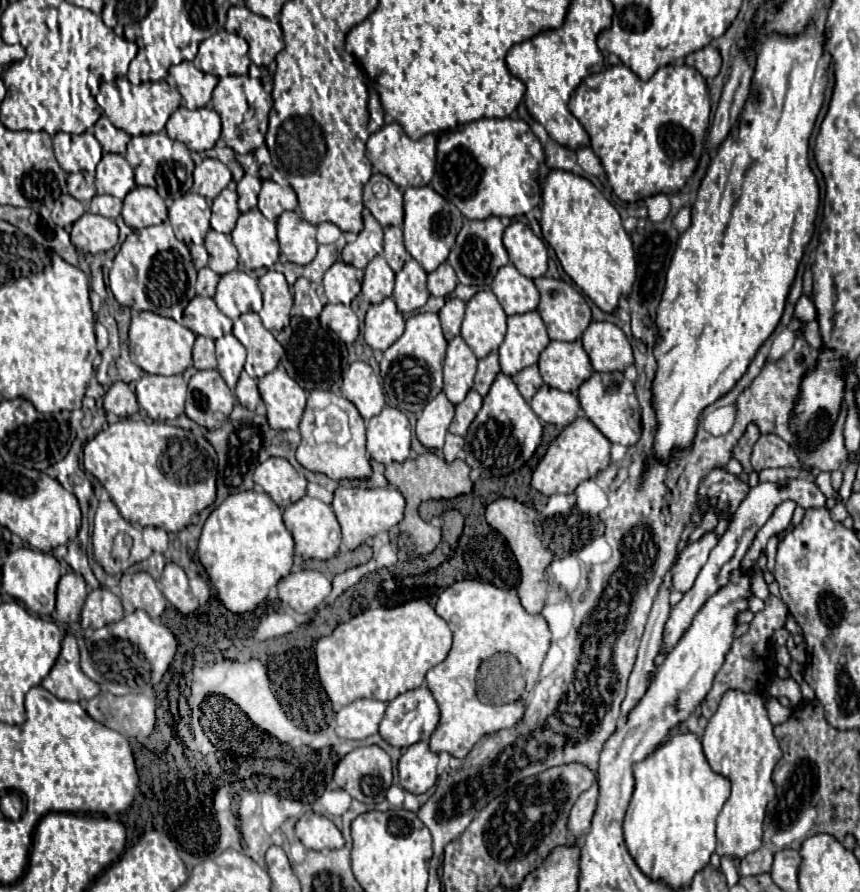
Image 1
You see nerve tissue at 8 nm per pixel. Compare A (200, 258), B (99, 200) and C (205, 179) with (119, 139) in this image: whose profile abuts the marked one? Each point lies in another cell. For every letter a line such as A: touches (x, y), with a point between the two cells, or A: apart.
A: apart
B: apart
C: apart

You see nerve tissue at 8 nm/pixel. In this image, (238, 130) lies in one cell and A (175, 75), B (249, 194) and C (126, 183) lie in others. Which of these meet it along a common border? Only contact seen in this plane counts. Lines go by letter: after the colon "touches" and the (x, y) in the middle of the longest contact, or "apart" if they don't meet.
A: touches (212, 91)
B: apart
C: apart

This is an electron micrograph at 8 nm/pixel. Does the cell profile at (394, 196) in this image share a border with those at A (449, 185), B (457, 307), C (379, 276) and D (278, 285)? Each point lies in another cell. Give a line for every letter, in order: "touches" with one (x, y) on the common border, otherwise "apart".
A: apart
B: apart
C: apart
D: apart

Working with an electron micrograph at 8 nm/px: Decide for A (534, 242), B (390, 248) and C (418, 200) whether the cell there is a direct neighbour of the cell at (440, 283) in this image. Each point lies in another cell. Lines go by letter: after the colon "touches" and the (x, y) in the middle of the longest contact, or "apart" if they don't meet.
A: apart
B: apart
C: touches (437, 267)

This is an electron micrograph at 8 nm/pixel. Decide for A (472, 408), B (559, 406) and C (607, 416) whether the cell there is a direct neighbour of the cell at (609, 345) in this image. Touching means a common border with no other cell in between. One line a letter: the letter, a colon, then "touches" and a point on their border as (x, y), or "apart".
A: apart
B: apart
C: touches (607, 371)

